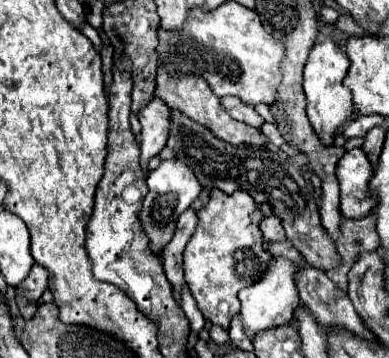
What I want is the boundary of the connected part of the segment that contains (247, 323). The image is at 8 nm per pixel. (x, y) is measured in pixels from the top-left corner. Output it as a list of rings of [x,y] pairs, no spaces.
[[[272,258],[268,272],[262,276],[262,280],[250,288],[240,290],[238,294],[242,308],[240,308],[240,320],[244,326],[244,332],[248,338],[254,338],[256,334],[264,330],[272,330],[284,324],[290,324],[294,318],[294,310],[300,304],[298,290],[294,286],[294,266],[292,262],[284,258]]]

